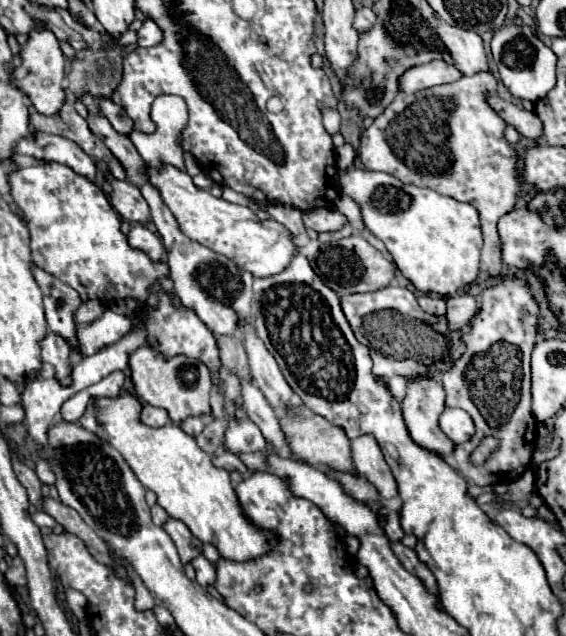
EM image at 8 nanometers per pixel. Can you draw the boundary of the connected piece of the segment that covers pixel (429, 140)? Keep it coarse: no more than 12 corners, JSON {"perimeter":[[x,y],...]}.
{"perimeter":[[490,70],[396,100],[360,136],[366,170],[472,204],[482,262],[516,152]]}

